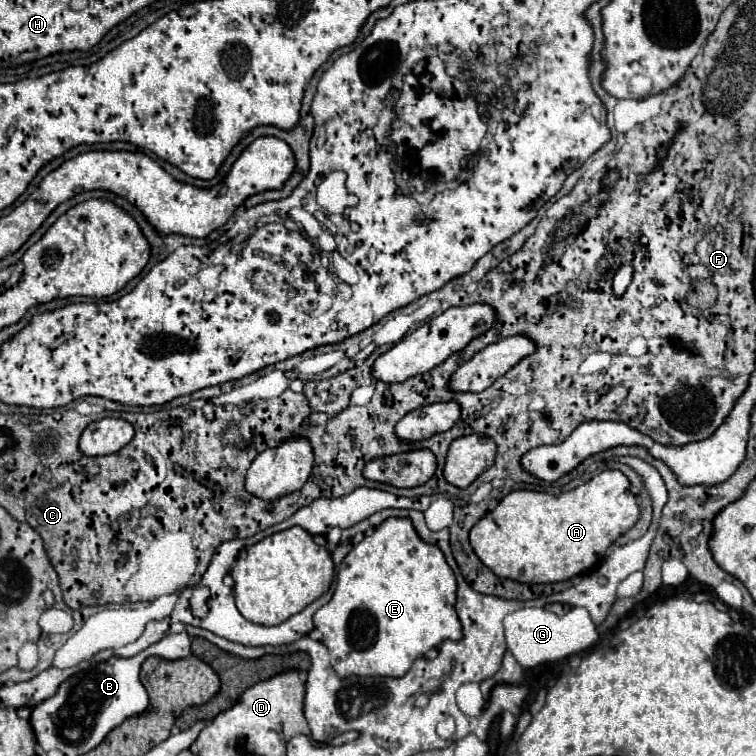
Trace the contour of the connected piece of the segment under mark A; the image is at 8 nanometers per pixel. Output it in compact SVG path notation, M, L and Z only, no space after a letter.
M604 470L572 492L552 496L534 490L514 490L500 500L500 504L480 518L470 530L470 544L486 568L500 578L510 578L524 584L546 584L570 580L578 574L590 572L608 546L624 532L628 532L640 518L636 498L630 494L630 482L620 470Z

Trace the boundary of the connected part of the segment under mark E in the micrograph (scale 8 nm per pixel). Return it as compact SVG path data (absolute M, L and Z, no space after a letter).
M388 518L384 520L376 530L374 534L366 536L340 564L338 568L338 576L336 576L336 590L334 590L334 596L332 600L322 606L316 614L314 614L314 626L322 632L322 642L328 646L330 650L330 656L332 656L332 666L336 670L336 674L340 678L346 678L346 676L392 676L392 678L398 678L398 676L404 676L412 662L420 656L424 656L428 650L434 648L434 644L440 644L444 640L460 640L462 638L462 624L456 616L456 610L454 610L454 602L456 602L456 578L454 578L454 572L452 568L446 564L444 560L444 554L440 552L438 546L432 546L432 544L426 544L424 540L420 540L420 536L416 534L412 522L408 518Z

